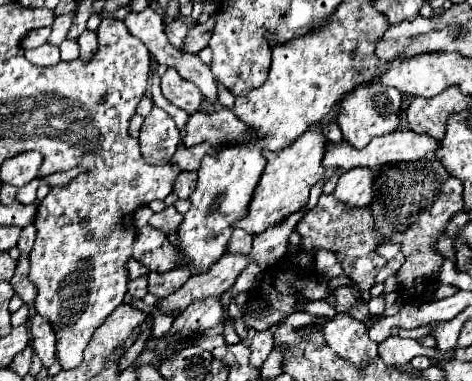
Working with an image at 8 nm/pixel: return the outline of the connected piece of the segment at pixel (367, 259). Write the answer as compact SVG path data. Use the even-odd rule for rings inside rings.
M320 196L318 204L304 214L304 218L298 224L298 234L302 236L300 248L306 252L314 252L316 248L326 248L336 254L342 254L342 270L346 276L358 276L358 286L362 292L370 290L374 286L374 276L378 270L386 264L382 256L374 252L374 248L380 244L374 238L374 220L368 208L358 210L346 210L346 206L340 206L340 202L334 196Z

